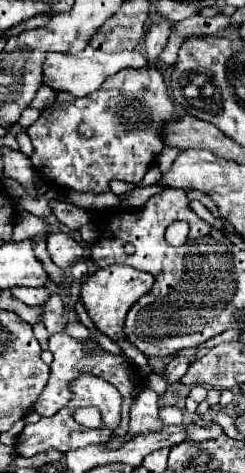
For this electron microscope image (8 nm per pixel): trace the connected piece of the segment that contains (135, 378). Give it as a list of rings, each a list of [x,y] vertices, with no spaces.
[[[59,332],[59,334],[51,334],[49,336],[49,350],[53,352],[53,364],[51,364],[51,376],[49,376],[49,382],[45,386],[45,390],[41,392],[41,396],[37,398],[33,410],[39,412],[41,416],[53,416],[57,412],[59,406],[67,406],[67,402],[73,398],[73,392],[69,390],[69,384],[79,378],[81,374],[93,374],[93,376],[101,376],[105,382],[113,384],[121,398],[123,398],[123,404],[121,404],[121,424],[113,430],[113,438],[117,436],[123,436],[127,432],[127,424],[129,424],[129,408],[131,404],[137,400],[137,396],[125,396],[125,390],[137,390],[137,394],[141,394],[141,388],[145,388],[145,380],[141,376],[141,372],[137,370],[135,364],[131,364],[127,358],[123,356],[115,356],[107,350],[103,350],[93,338],[87,338],[85,342],[79,342],[71,336],[67,336],[65,332]]]

